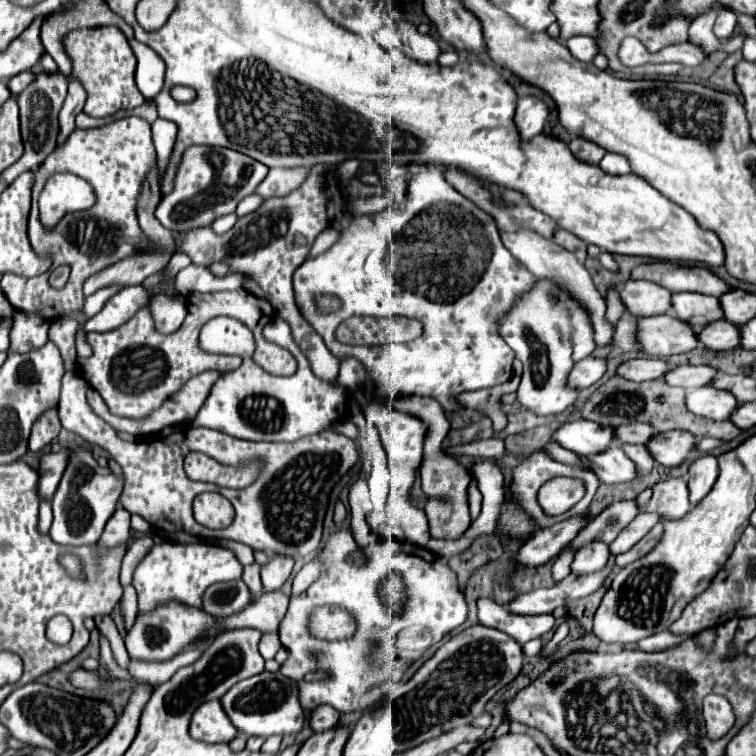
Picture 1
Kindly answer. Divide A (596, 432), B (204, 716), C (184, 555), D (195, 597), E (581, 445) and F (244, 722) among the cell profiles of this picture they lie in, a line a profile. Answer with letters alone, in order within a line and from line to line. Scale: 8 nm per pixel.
A E
B
C D
F

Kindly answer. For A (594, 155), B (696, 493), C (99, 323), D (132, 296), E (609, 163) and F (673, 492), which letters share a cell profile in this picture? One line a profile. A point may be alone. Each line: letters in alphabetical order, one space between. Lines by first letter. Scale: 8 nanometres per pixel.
A
B
C D
E
F

